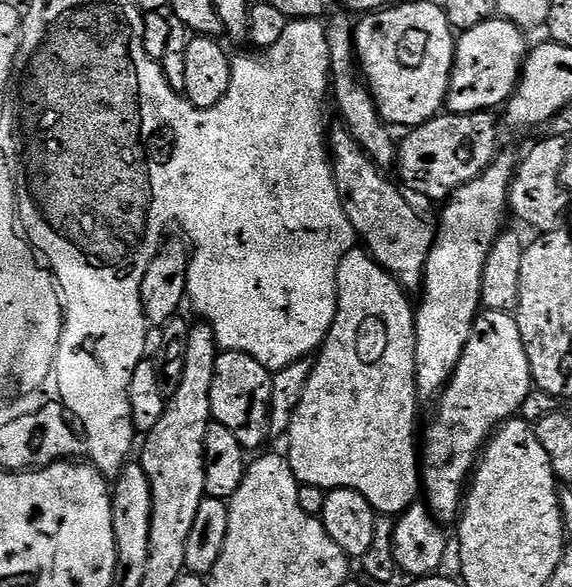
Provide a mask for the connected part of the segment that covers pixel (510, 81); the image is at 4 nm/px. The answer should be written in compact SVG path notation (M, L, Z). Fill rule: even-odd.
M499 17L482 21L469 31L459 32L448 82L447 110L454 115L469 115L503 108L516 91L520 70L524 68L530 50L524 39L525 32Z

